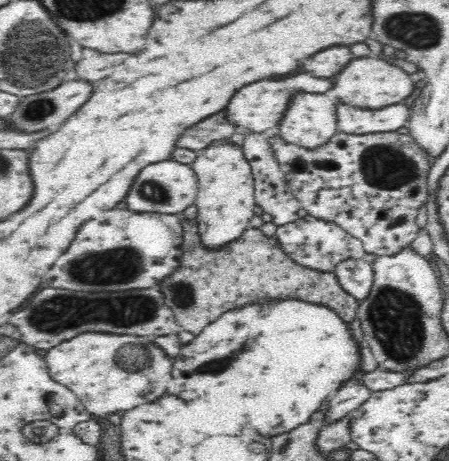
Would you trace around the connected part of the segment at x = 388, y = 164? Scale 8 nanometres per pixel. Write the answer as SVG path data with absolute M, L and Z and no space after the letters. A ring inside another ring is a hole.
M339 132L324 144L305 148L288 143L275 134L278 133L267 133L267 142L305 215L335 221L348 234L363 242L365 252L376 256L396 255L416 239L420 228L416 213L426 203L428 175L433 164L410 136L397 132L364 135Z

